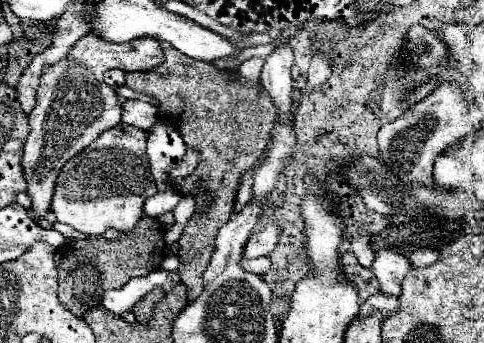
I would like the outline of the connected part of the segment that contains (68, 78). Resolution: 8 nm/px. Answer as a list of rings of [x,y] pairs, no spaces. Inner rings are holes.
[[[86,34],[74,44],[74,48],[64,60],[44,68],[36,108],[28,114],[30,134],[26,138],[22,156],[22,170],[28,184],[26,194],[32,200],[32,206],[28,208],[30,220],[40,224],[40,220],[46,218],[60,168],[80,150],[90,146],[102,132],[120,124],[122,106],[116,98],[116,92],[104,82],[106,70],[118,68],[124,72],[150,72],[158,68],[162,60],[162,46],[154,38],[114,44],[104,42],[96,34]]]

